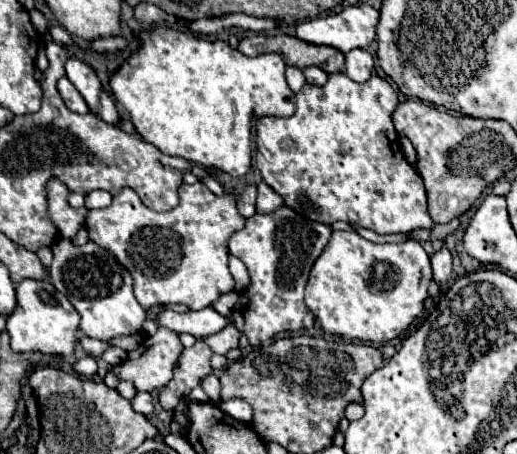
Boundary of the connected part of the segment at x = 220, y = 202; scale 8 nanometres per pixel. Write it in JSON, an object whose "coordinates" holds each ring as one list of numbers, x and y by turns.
{"coordinates":[[200,181,196,185,180,185,180,203,166,213,156,213,146,209,140,197,132,189,122,189,114,195,112,203,104,209,92,209,86,217,86,227,90,239,100,247,110,249,116,259,132,273,134,277,134,295,144,309,152,309,164,301,186,305,190,311,200,311,212,305,220,295,234,289,234,279,228,271,228,251,226,243,232,233,242,229,244,217,236,209,236,199,232,195,216,197]]}

